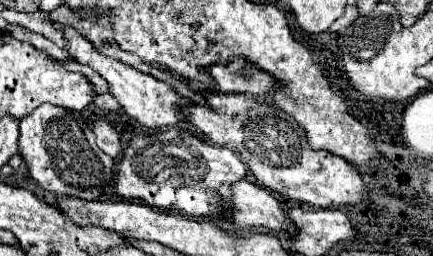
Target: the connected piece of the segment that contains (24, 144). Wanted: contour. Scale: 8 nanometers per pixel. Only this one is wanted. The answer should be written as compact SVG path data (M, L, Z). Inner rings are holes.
M44 104L20 120L18 152L28 164L30 176L44 190L58 196L100 200L114 178L114 160L100 152L90 124L80 112L68 112L60 106Z

